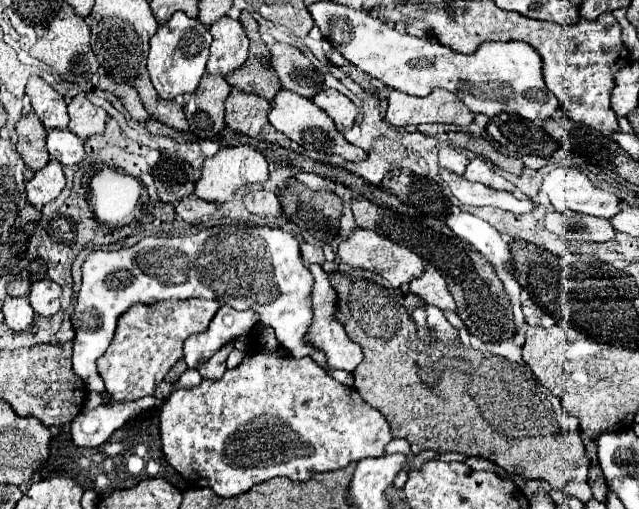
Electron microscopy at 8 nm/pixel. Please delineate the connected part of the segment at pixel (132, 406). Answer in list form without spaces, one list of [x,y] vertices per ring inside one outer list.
[[[147,396],[130,402],[112,402],[96,408],[83,408],[70,424],[70,438],[74,444],[104,444],[112,432],[124,426],[130,418],[148,408],[159,408],[163,400]]]

